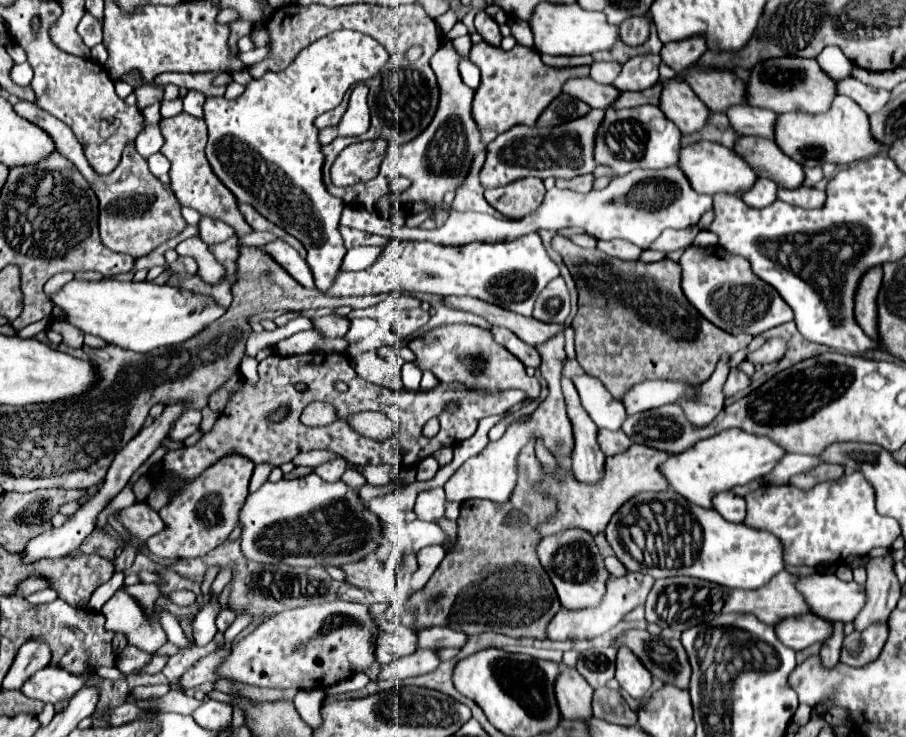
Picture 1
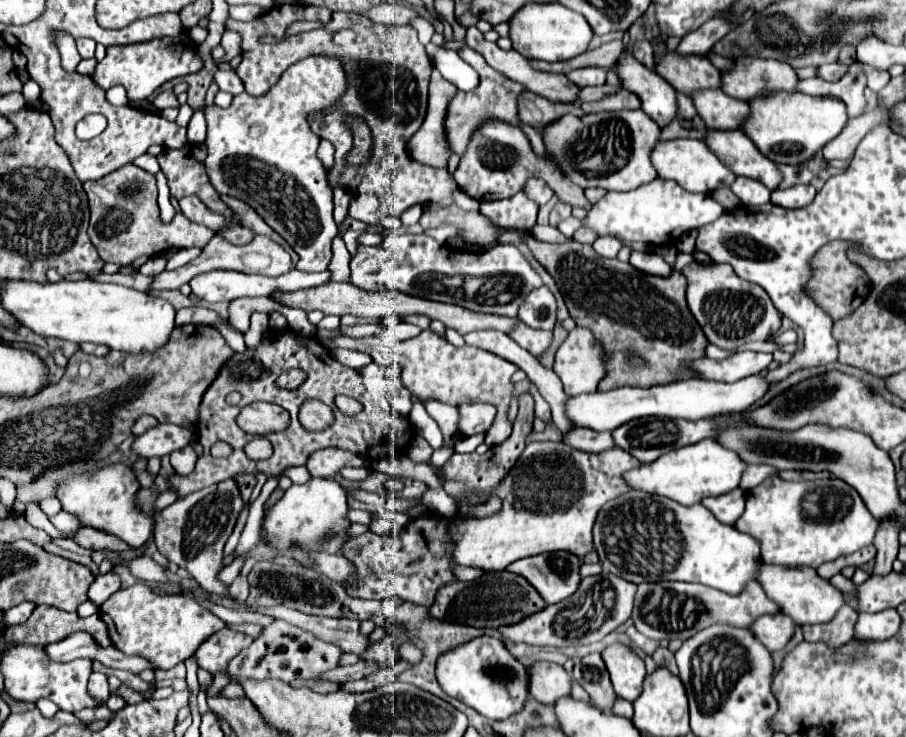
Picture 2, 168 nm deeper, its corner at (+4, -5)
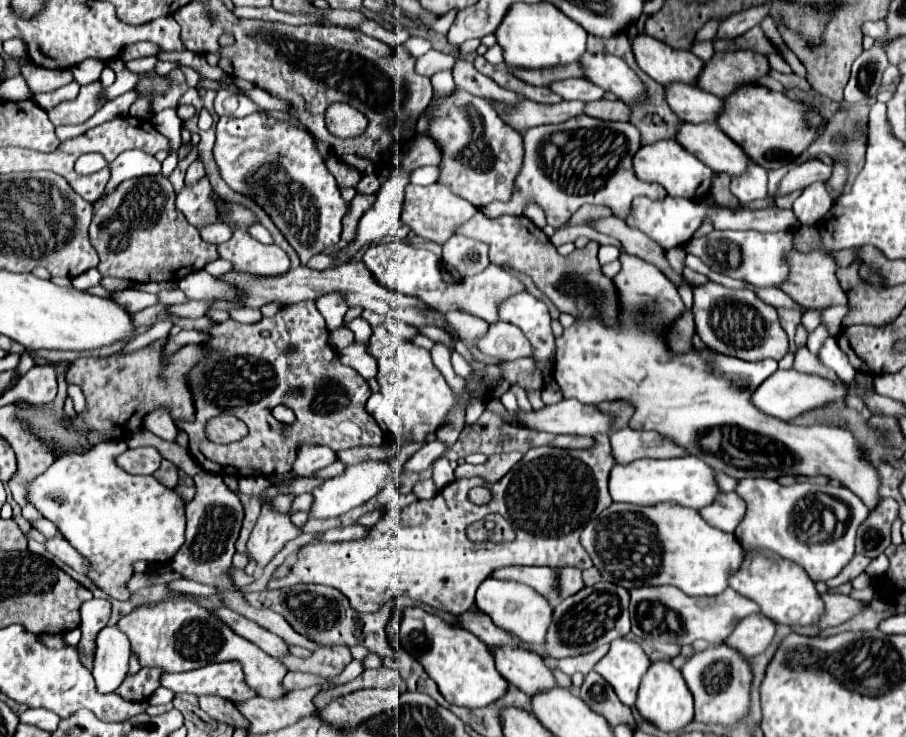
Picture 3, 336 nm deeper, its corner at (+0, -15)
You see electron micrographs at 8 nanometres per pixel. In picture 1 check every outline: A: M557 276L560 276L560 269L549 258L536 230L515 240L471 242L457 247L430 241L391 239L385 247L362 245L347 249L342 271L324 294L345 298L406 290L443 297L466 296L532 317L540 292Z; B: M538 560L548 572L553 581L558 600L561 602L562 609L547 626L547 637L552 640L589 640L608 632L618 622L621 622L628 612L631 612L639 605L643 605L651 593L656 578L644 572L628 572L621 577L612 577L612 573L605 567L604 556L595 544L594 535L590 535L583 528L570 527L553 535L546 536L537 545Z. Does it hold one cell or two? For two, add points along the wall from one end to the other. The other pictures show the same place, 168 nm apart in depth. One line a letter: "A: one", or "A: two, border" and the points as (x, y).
A: two, border (382, 247), (380, 254), (368, 267), (359, 270), (342, 271)
B: two, border (612, 577), (606, 585), (602, 600), (594, 608), (562, 609)

